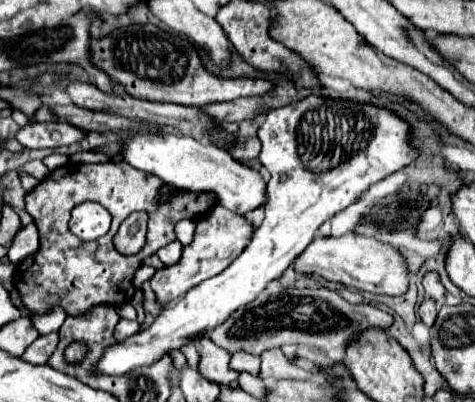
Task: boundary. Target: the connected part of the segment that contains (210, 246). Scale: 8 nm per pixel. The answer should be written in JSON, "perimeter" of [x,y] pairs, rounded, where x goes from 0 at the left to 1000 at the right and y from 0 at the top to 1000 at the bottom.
{"perimeter":[[[465,507],[448,512],[419,552],[415,552],[415,572],[406,587],[406,602],[385,612],[381,642],[373,657],[364,662],[347,662],[339,672],[326,677],[326,687],[318,692],[318,716],[331,736],[335,756],[347,751],[364,751],[381,736],[389,736],[389,726],[398,726],[398,716],[423,706],[427,697],[465,682],[516,617],[516,607],[524,602],[533,562],[503,532],[469,517]]]}

